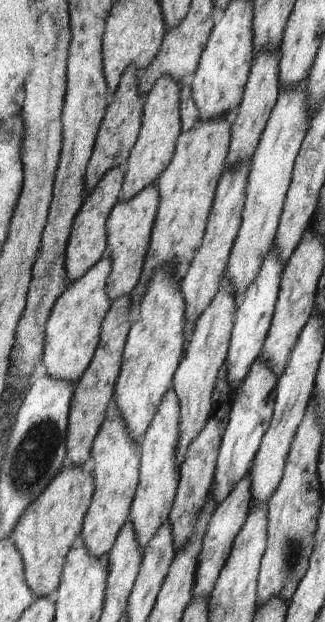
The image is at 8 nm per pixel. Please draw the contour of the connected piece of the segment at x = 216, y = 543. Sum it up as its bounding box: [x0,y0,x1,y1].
[191,473,249,598]

